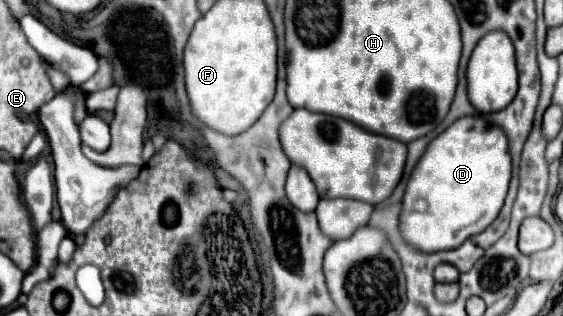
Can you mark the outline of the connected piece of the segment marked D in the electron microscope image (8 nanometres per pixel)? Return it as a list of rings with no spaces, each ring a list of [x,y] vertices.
[[[463,116],[455,120],[443,134],[439,134],[415,166],[401,212],[401,232],[405,240],[417,250],[439,252],[459,248],[467,238],[483,232],[501,212],[511,182],[511,154],[505,132],[497,124],[489,124],[483,116]]]

